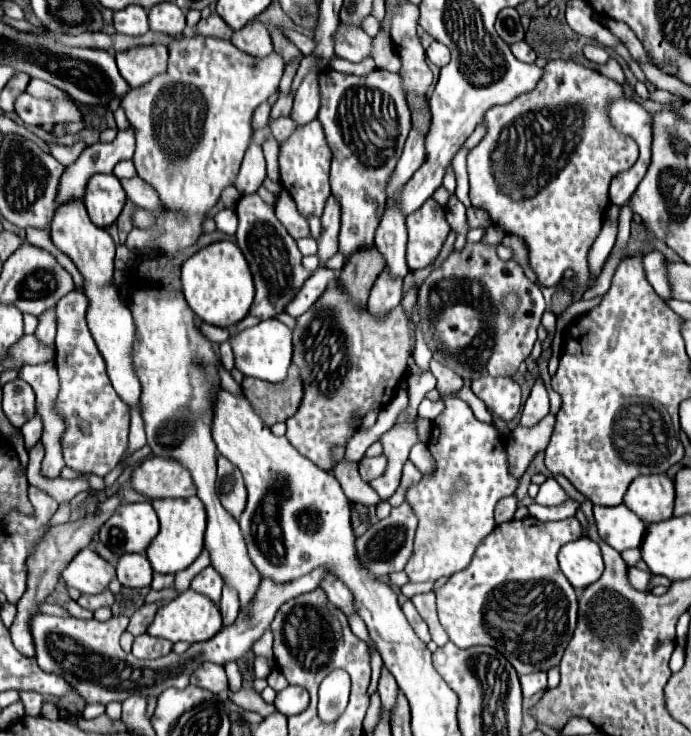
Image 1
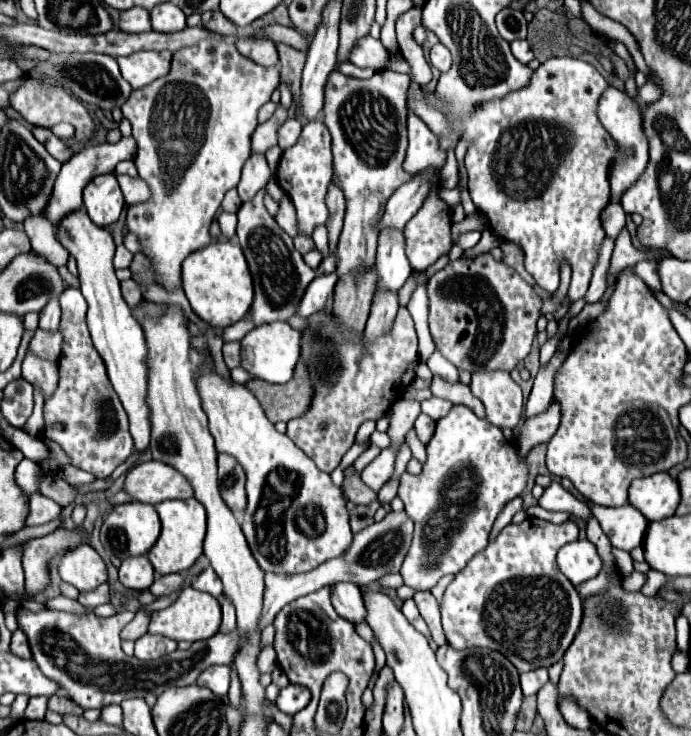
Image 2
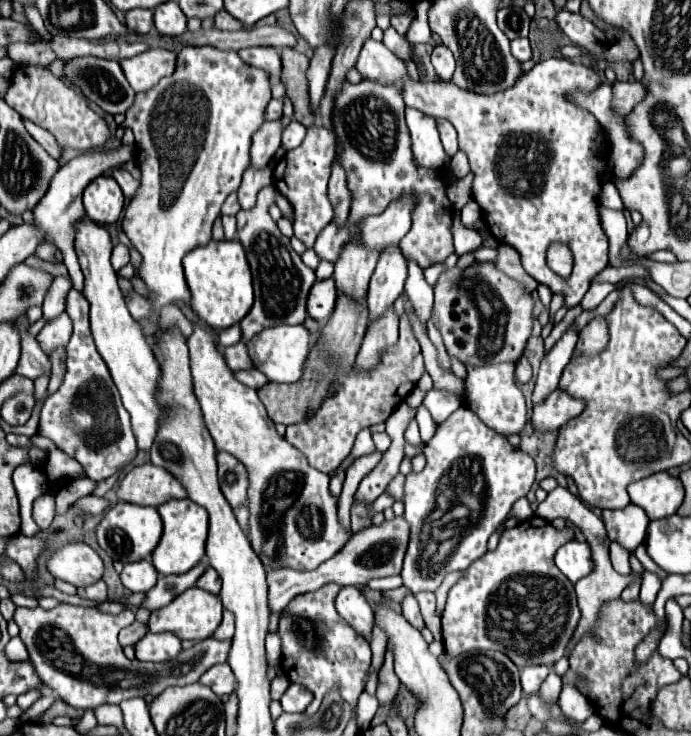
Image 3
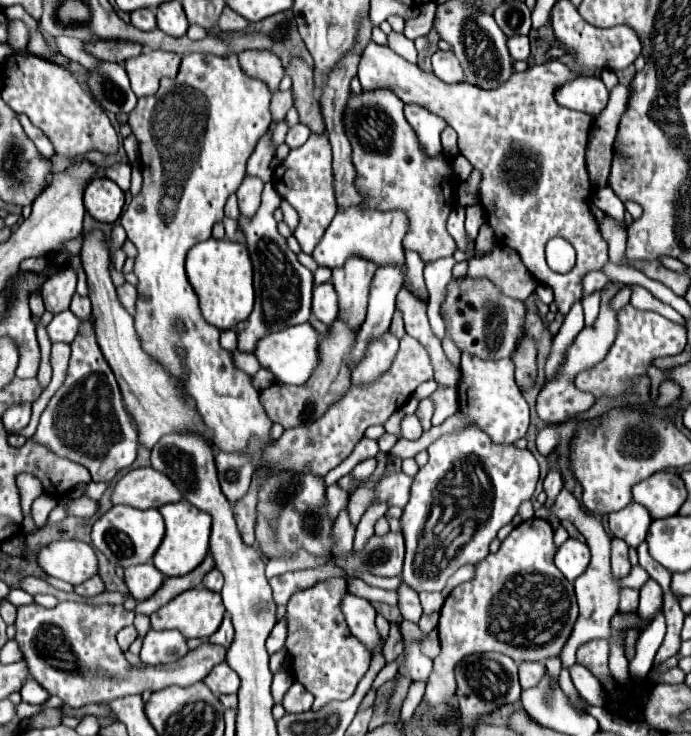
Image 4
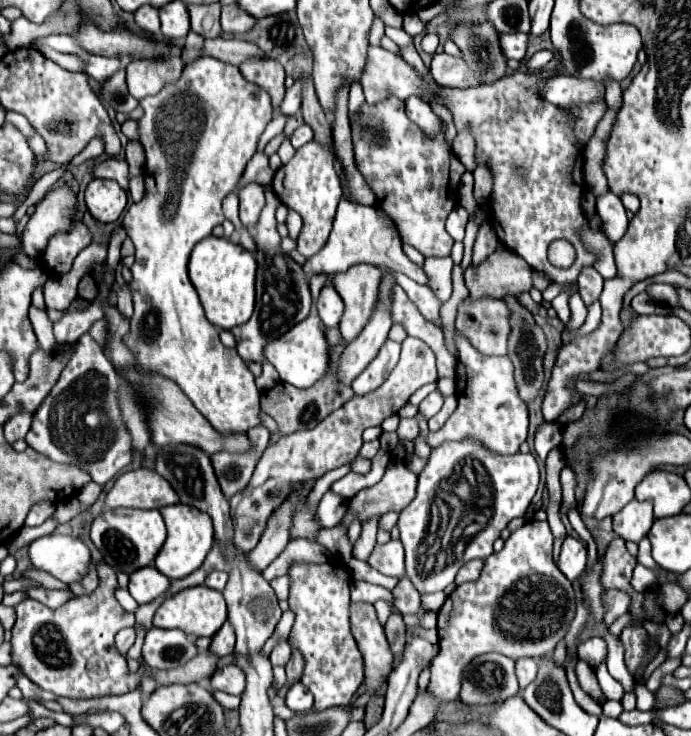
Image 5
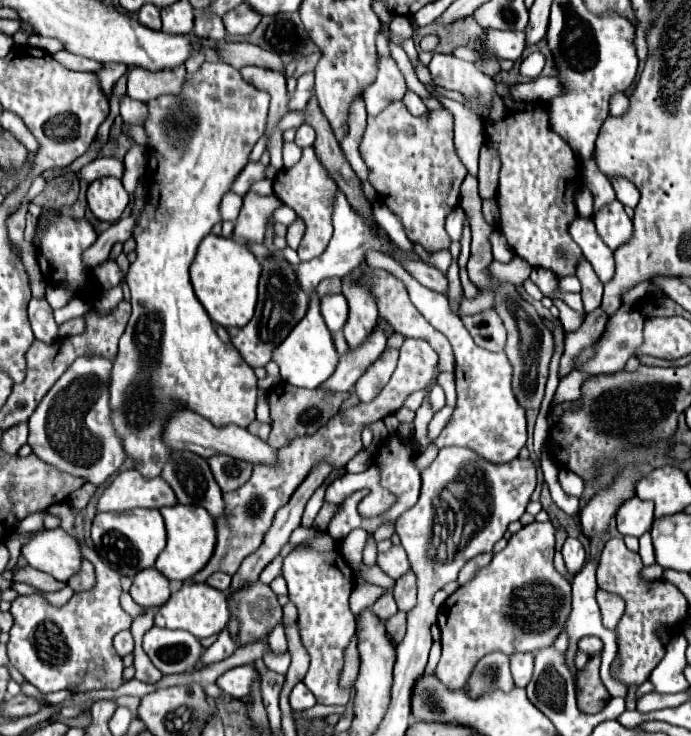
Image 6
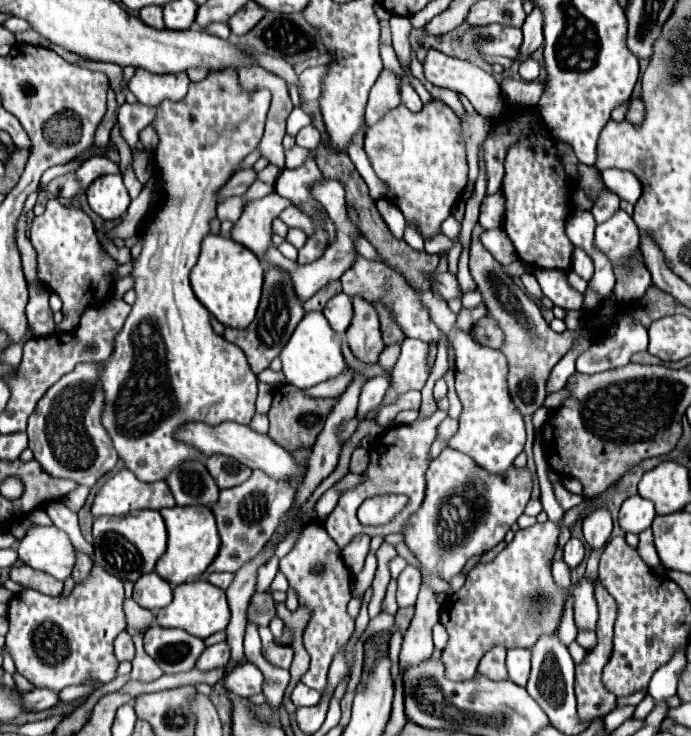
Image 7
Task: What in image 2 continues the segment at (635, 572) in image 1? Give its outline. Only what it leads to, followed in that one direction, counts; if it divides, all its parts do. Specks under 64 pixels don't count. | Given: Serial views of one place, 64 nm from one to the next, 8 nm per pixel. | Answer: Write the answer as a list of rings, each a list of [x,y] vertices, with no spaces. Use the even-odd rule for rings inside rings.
[[[632,572],[630,576],[626,576],[624,578],[624,590],[628,590],[628,592],[636,592],[636,590],[640,590],[642,588],[642,584],[646,582],[646,574],[640,574],[640,572]]]

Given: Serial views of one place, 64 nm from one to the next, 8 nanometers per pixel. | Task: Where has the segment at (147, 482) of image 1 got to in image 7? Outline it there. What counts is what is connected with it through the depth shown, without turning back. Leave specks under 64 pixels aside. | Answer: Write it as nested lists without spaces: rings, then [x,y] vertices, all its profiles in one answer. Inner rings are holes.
[[[124,468],[110,476],[98,490],[92,504],[92,516],[126,516],[134,510],[160,510],[166,506],[174,506],[174,496],[166,482],[146,484]]]

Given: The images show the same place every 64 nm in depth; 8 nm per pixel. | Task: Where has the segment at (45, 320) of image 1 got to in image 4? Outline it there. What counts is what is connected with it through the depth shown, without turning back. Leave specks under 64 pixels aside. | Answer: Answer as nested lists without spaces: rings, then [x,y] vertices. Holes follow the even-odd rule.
[[[68,266],[68,270],[58,270],[54,276],[48,276],[48,280],[42,286],[42,298],[46,304],[46,310],[58,314],[70,308],[72,294],[76,294],[76,270]]]

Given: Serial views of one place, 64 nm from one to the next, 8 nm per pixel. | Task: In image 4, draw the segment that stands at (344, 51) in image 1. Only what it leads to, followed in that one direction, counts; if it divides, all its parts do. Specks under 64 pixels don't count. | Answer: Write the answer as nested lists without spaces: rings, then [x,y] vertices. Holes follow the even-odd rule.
[[[370,42],[364,48],[358,64],[358,78],[364,90],[388,88],[406,104],[410,102],[420,104],[430,112],[442,116],[448,122],[448,126],[456,130],[460,152],[470,160],[470,164],[476,170],[482,172],[480,198],[482,198],[482,206],[486,208],[486,220],[494,228],[496,242],[516,250],[522,262],[526,264],[526,268],[532,272],[532,276],[554,290],[554,304],[558,306],[558,312],[562,316],[566,316],[570,306],[582,296],[584,274],[592,270],[600,270],[608,260],[608,244],[600,236],[598,224],[588,206],[592,186],[586,172],[584,152],[586,152],[592,118],[584,112],[562,108],[554,100],[554,90],[566,80],[572,80],[576,76],[578,74],[570,72],[570,68],[564,66],[560,60],[550,60],[532,66],[530,70],[514,72],[508,82],[492,90],[484,90],[472,84],[446,84],[434,78],[432,72],[424,72],[416,64],[406,62],[388,46],[378,46],[376,42]],[[554,236],[566,238],[574,246],[578,256],[576,266],[566,274],[552,272],[544,258],[544,246]]]

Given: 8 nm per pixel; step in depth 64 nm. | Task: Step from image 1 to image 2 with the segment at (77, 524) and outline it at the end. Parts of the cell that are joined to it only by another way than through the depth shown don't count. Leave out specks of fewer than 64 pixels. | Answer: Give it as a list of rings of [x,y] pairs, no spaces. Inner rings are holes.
[[[58,528],[44,538],[32,538],[24,542],[22,544],[22,566],[26,572],[26,590],[30,594],[44,590],[50,582],[48,562],[52,560],[52,556],[60,550],[78,546],[82,538],[84,538],[84,532],[72,532],[72,530]],[[16,630],[16,632],[12,634],[10,650],[12,650],[12,654],[16,654],[16,656],[20,656],[20,658],[32,658],[32,654],[30,654],[30,646],[28,646],[28,640],[26,640],[26,636],[24,636],[22,630]]]

